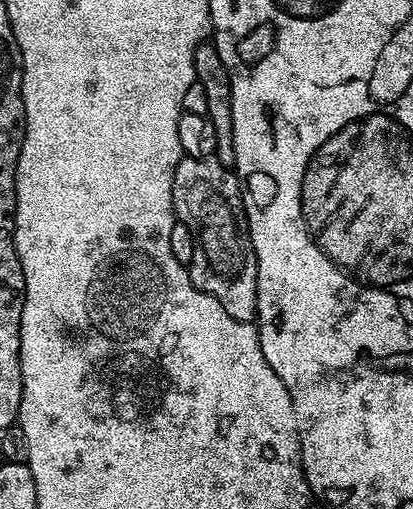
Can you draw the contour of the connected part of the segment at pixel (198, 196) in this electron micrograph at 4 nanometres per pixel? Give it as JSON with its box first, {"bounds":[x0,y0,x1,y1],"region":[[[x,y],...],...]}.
{"bounds":[172,156,258,323],"region":[[[184,156],[174,170],[172,208],[177,221],[185,224],[194,238],[194,258],[187,265],[194,286],[218,298],[230,318],[253,323],[258,266],[244,213],[244,193],[235,171],[215,158]]]}

